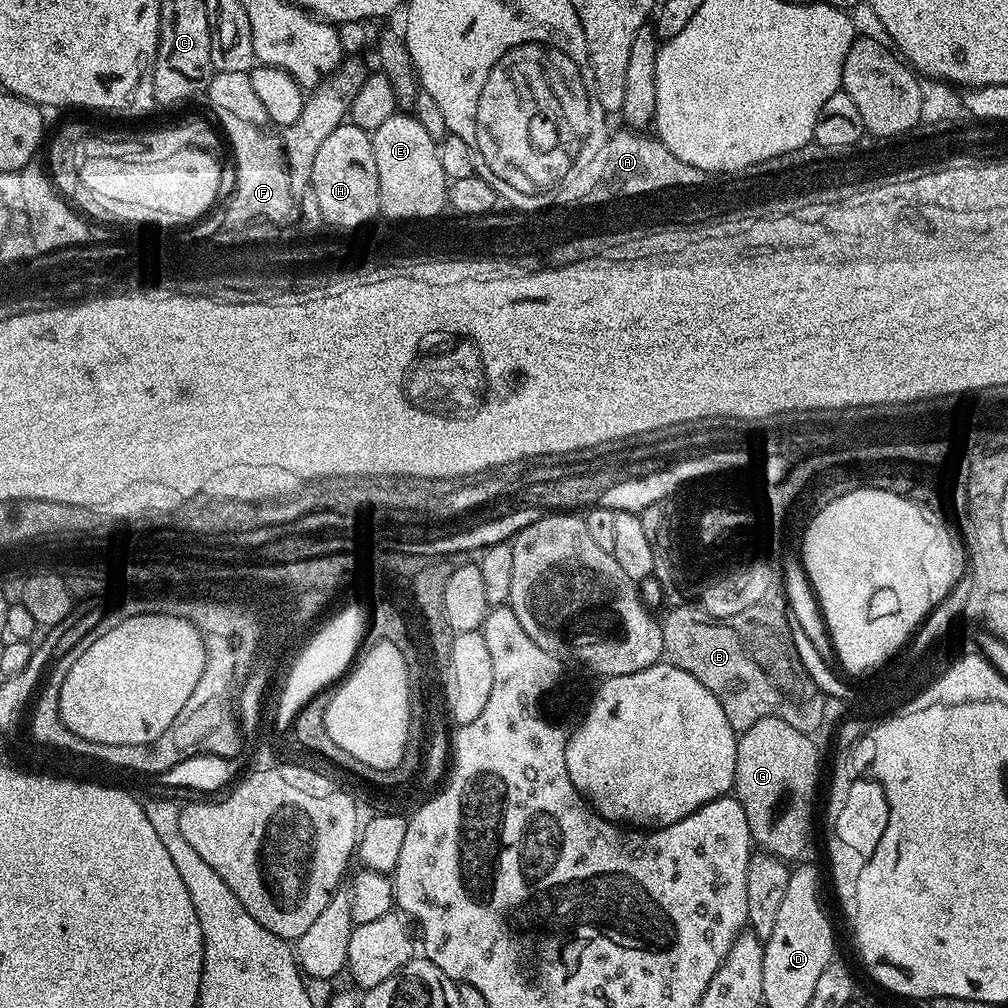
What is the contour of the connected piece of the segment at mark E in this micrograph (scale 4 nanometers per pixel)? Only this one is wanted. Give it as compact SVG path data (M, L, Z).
M397 114L386 118L386 122L382 122L382 126L378 126L375 132L371 133L372 145L374 146L374 162L378 166L378 186L380 187L380 211L386 217L389 216L389 221L392 222L419 222L431 221L433 218L439 217L440 211L445 211L448 202L448 185L450 181L446 178L446 174L442 174L442 162L438 162L438 154L436 153L438 144L437 141L430 134L426 134L426 126L422 126L422 122L416 120L415 115Z

